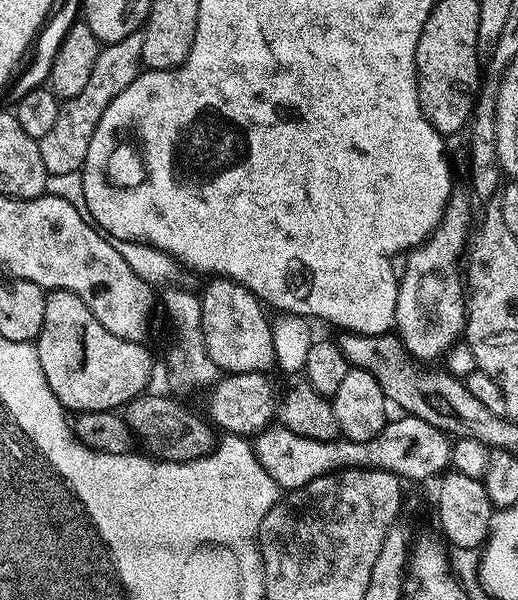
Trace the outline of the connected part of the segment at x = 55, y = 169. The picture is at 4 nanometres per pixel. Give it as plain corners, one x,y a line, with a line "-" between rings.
138,33
131,37
123,37
123,41
118,43
102,46
99,57
95,61
95,69
91,69
91,77
87,81
87,86
80,91
79,97
71,97
60,104
55,125
39,141
39,153
43,153
43,165
51,175
55,173
75,173
84,168
87,149
91,145
91,137
95,137
95,129
99,125
103,113
107,113
107,105
111,105
111,101
115,101
115,97
119,97
119,93
123,93
123,89
127,89
127,85
131,85
131,81
135,81
135,77
141,74
143,70
141,60
143,41
143,35

